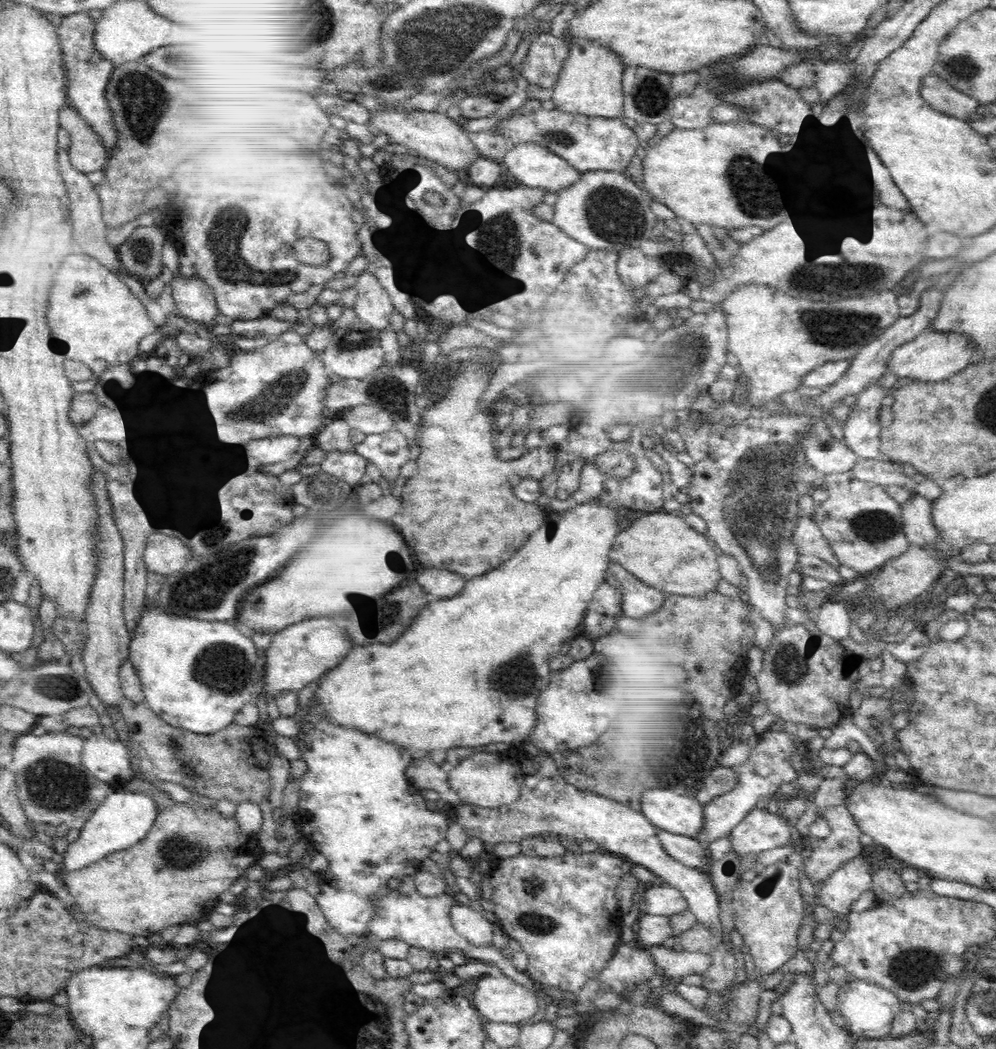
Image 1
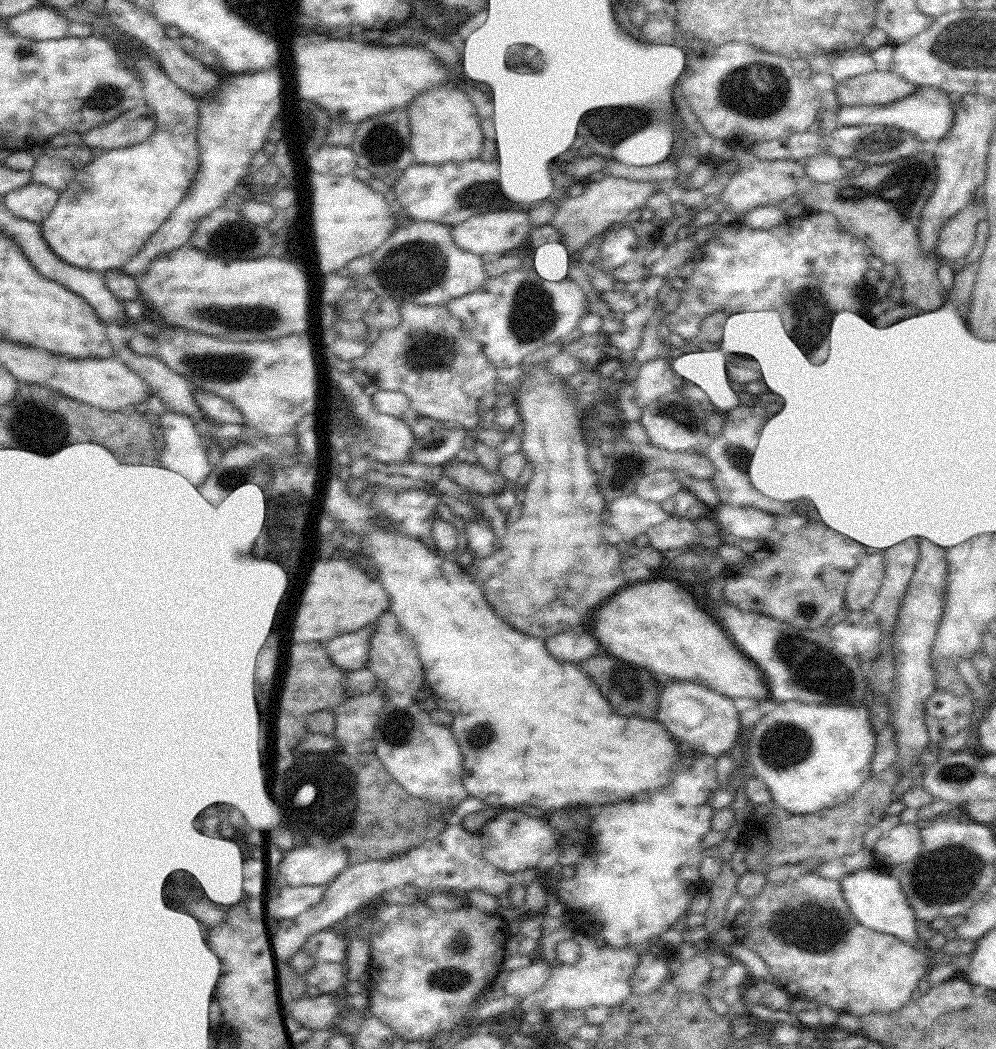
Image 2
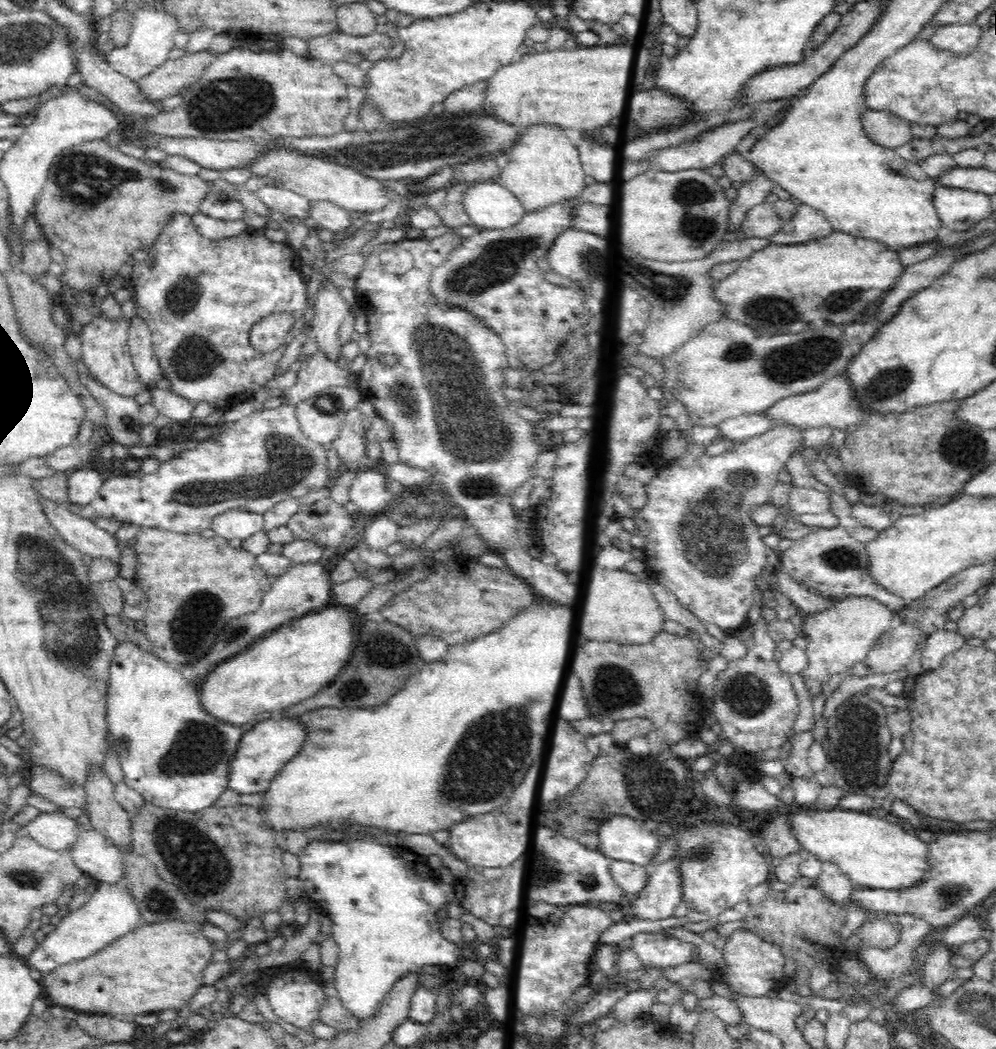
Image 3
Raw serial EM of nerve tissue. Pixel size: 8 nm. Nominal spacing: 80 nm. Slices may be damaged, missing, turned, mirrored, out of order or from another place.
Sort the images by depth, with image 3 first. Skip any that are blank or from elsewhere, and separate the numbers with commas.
3, 1, 2

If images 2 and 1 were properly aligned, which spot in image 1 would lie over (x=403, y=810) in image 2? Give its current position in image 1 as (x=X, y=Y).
(x=595, y=757)

